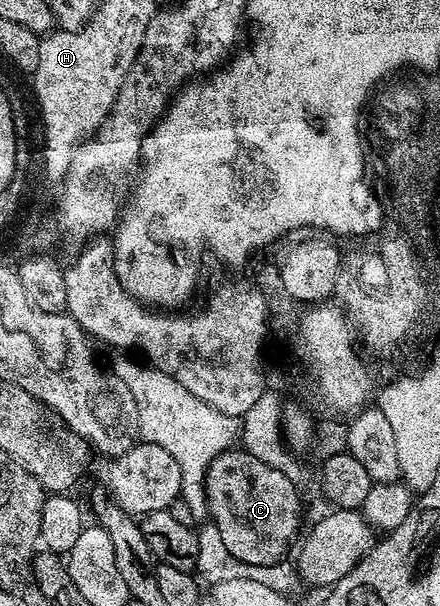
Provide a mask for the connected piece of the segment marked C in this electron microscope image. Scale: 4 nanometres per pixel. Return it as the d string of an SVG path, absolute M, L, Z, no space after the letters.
M230 450L219 454L205 475L205 497L209 503L208 515L218 528L224 545L242 562L255 566L267 566L286 559L285 551L298 539L301 528L301 496L297 493L295 480L283 470L255 458L244 450Z

